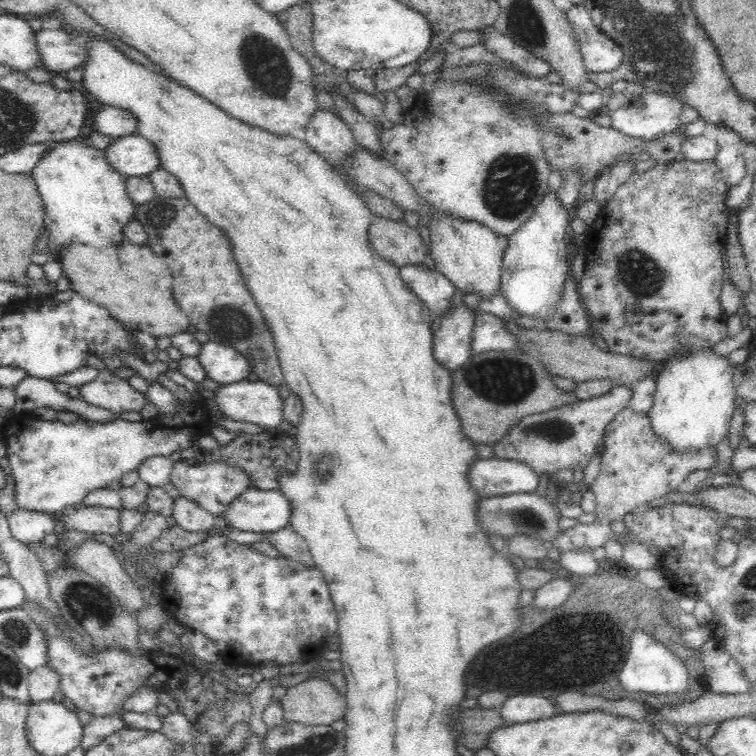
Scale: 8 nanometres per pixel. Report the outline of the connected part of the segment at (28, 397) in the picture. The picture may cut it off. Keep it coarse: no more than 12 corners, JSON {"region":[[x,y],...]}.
{"region":[[26,376],[14,387],[15,415],[48,406],[96,422],[119,413],[58,391],[51,379]]}

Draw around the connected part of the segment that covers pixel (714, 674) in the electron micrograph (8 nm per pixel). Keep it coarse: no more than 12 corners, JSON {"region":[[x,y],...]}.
{"region":[[709,639],[699,648],[705,690],[752,691],[743,669]]}

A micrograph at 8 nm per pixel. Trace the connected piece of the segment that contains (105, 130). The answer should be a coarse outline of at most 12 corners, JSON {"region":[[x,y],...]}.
{"region":[[113,106],[94,112],[94,130],[114,138],[136,133],[138,119]]}

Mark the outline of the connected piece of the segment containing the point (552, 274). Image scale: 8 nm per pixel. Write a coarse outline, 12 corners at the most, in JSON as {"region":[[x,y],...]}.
{"region":[[548,189],[508,239],[500,294],[544,319],[566,282],[571,222]]}

